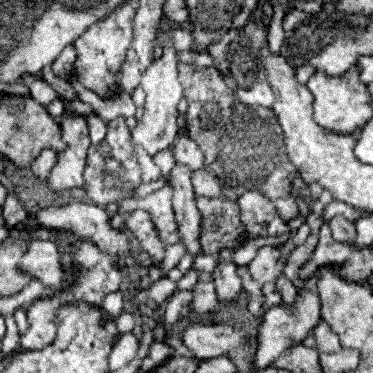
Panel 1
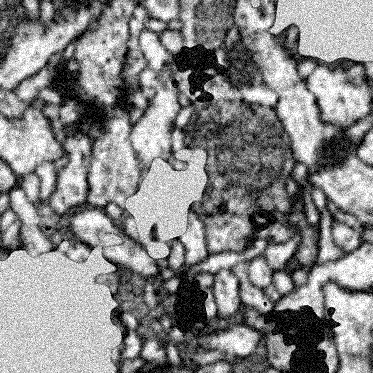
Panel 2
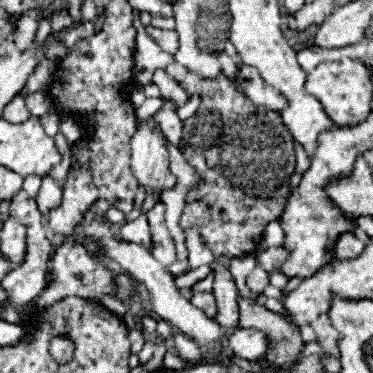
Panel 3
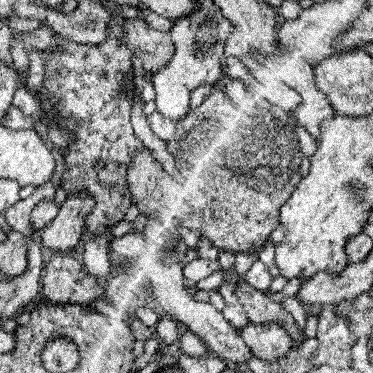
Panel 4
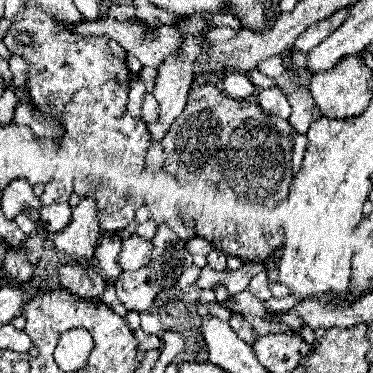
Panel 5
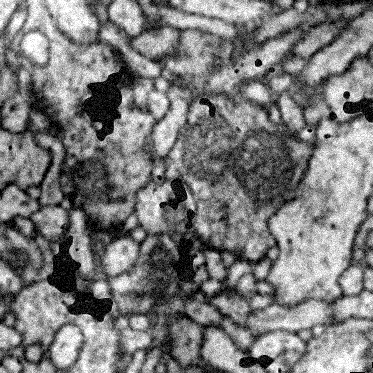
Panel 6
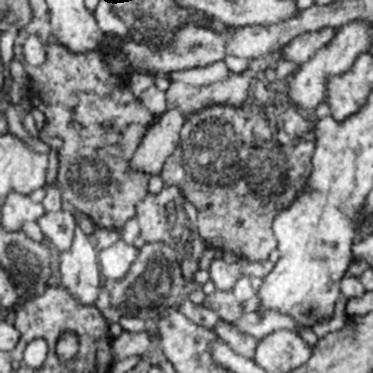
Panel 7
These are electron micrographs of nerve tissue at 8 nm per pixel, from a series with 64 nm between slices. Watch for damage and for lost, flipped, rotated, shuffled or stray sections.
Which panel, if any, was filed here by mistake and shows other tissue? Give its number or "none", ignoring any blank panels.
none

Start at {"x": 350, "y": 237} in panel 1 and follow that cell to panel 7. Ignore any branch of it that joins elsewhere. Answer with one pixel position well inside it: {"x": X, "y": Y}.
{"x": 352, "y": 289}

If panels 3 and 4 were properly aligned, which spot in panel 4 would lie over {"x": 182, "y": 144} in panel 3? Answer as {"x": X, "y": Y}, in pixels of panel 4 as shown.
{"x": 178, "y": 151}

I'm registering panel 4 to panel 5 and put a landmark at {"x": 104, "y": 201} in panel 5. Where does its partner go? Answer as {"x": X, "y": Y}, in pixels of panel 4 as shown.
{"x": 92, "y": 207}

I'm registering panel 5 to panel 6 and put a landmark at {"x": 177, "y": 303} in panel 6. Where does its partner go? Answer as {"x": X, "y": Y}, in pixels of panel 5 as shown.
{"x": 185, "y": 305}

